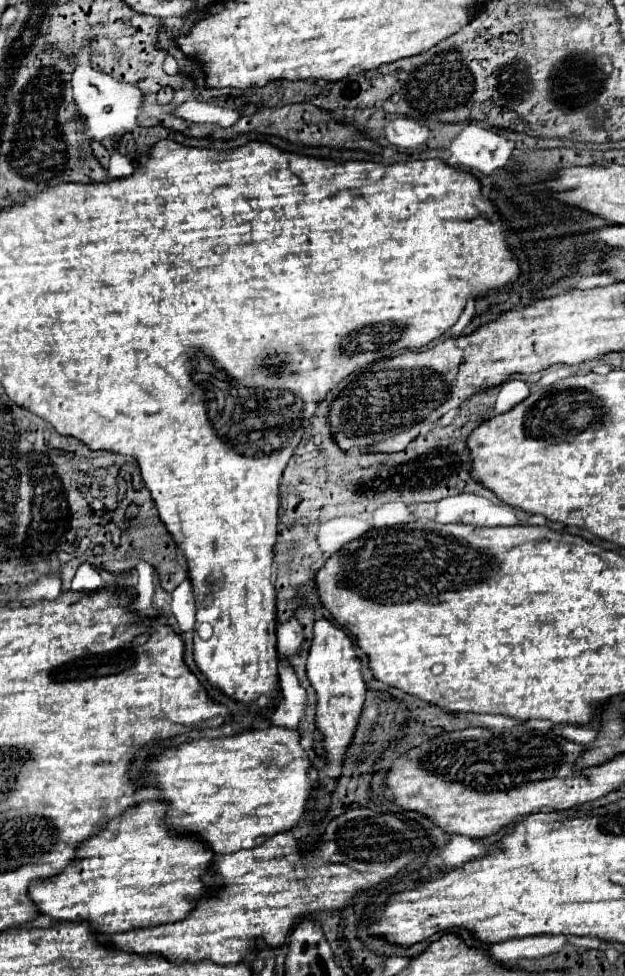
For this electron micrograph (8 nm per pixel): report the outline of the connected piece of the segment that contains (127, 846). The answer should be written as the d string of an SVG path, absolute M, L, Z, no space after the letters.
M140 801L132 809L108 821L100 833L88 837L78 847L74 861L62 869L62 873L48 879L38 879L28 887L28 897L36 903L40 915L48 915L56 921L76 923L82 919L90 923L98 935L126 933L132 929L144 929L184 919L204 893L202 873L210 869L214 853L194 837L172 835L164 823L164 817L166 805L162 801Z

